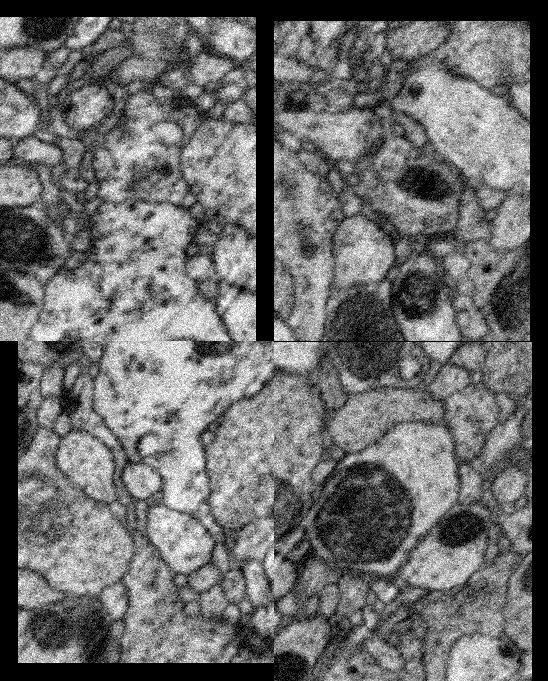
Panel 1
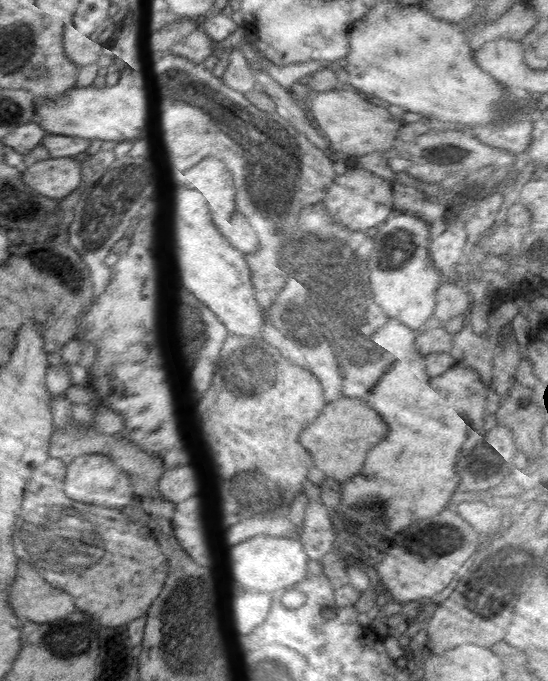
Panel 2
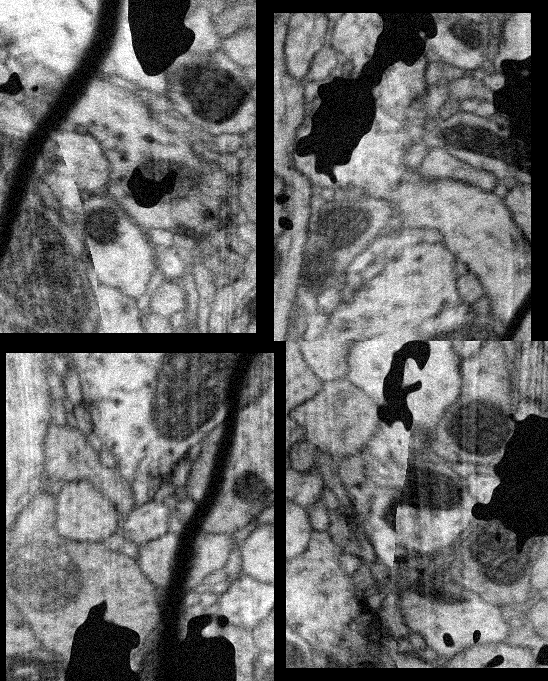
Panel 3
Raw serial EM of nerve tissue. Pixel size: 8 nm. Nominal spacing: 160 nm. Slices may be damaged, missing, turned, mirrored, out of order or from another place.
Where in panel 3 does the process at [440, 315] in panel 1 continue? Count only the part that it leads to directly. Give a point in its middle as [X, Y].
[120, 256]

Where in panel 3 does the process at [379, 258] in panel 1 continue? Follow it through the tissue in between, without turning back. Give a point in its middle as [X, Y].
[75, 156]

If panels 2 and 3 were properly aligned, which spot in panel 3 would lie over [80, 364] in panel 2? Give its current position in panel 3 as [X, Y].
[76, 391]

